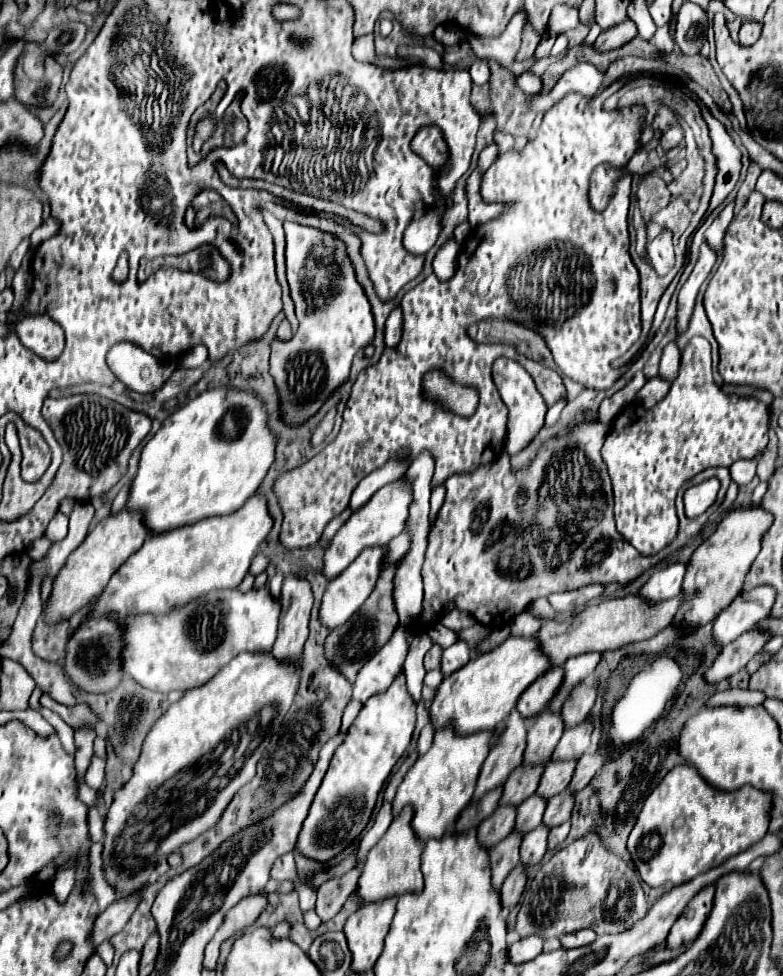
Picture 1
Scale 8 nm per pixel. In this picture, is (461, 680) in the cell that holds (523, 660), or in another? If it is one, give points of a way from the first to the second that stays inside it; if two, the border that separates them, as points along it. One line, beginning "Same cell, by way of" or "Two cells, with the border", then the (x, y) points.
Same cell, by way of (486, 689)

